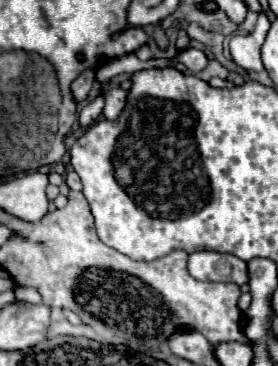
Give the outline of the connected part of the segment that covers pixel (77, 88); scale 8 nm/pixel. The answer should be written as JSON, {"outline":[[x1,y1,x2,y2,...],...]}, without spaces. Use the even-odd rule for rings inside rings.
{"outline":[[86,70,72,82,70,90,72,90,72,98,76,102,80,102,80,100,84,100,88,96,88,92,90,92,90,88,94,84,94,74,96,74,94,70]]}

